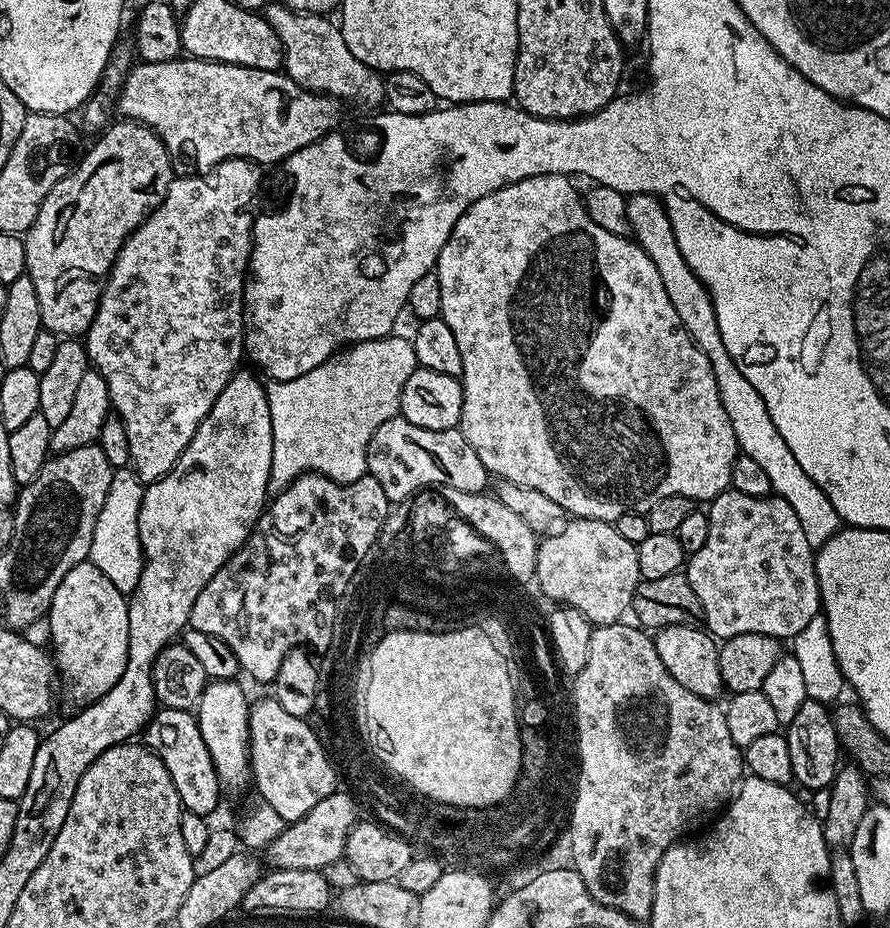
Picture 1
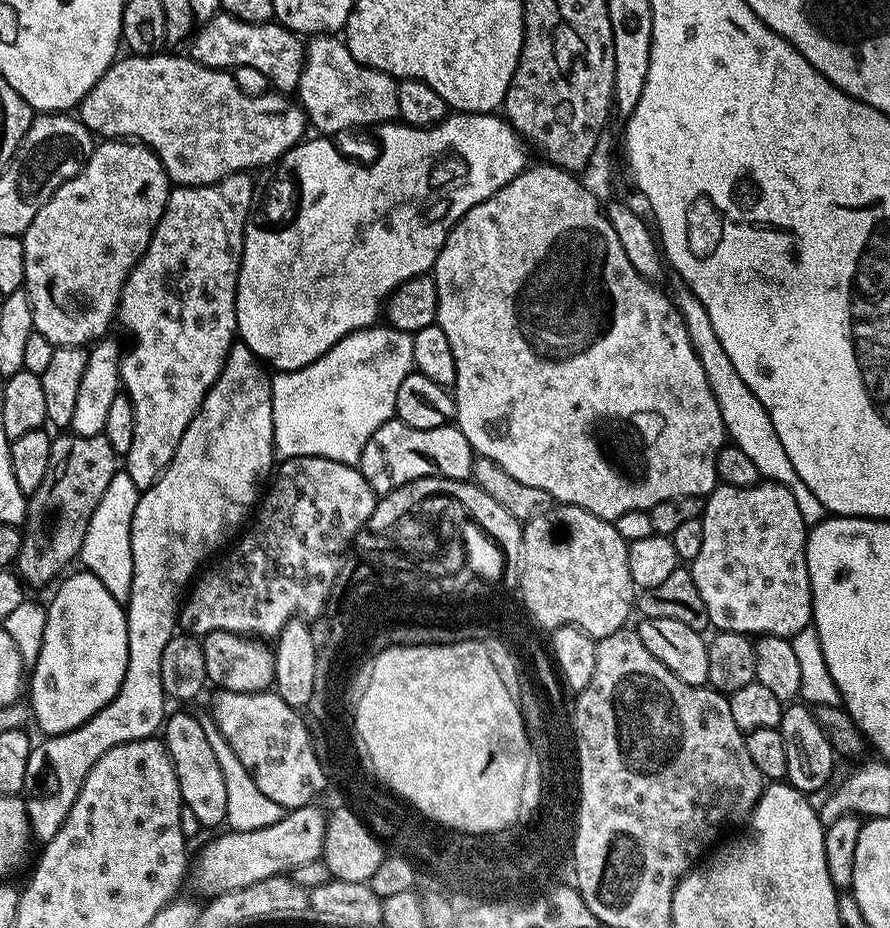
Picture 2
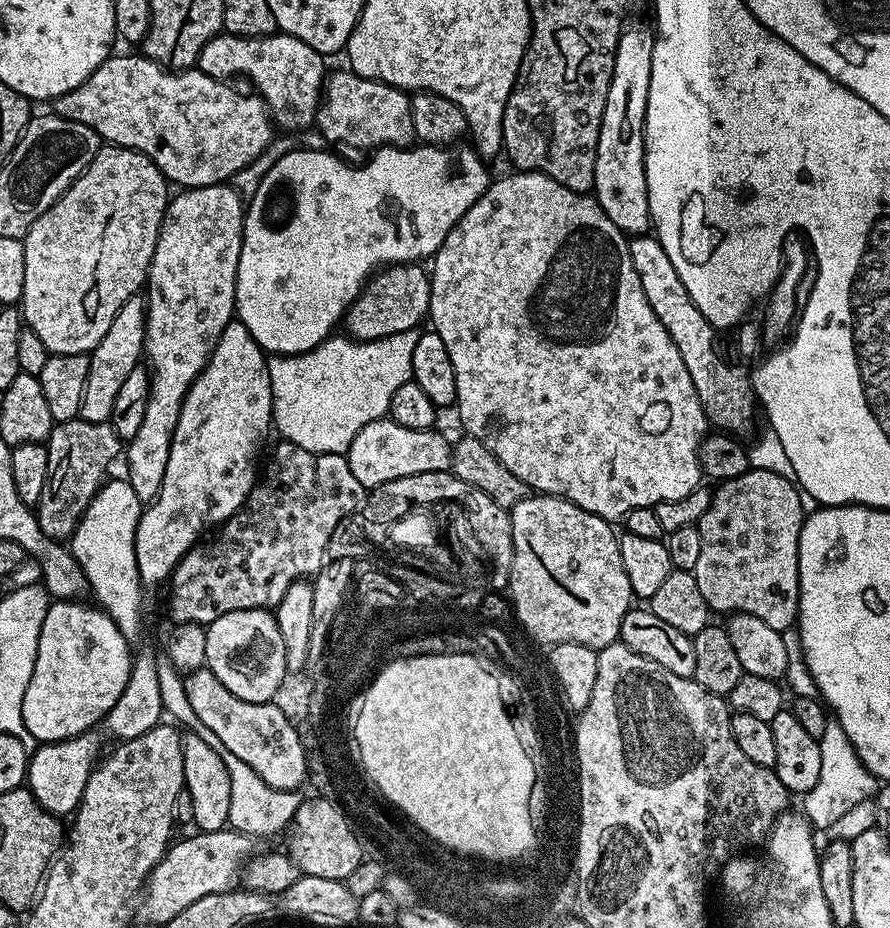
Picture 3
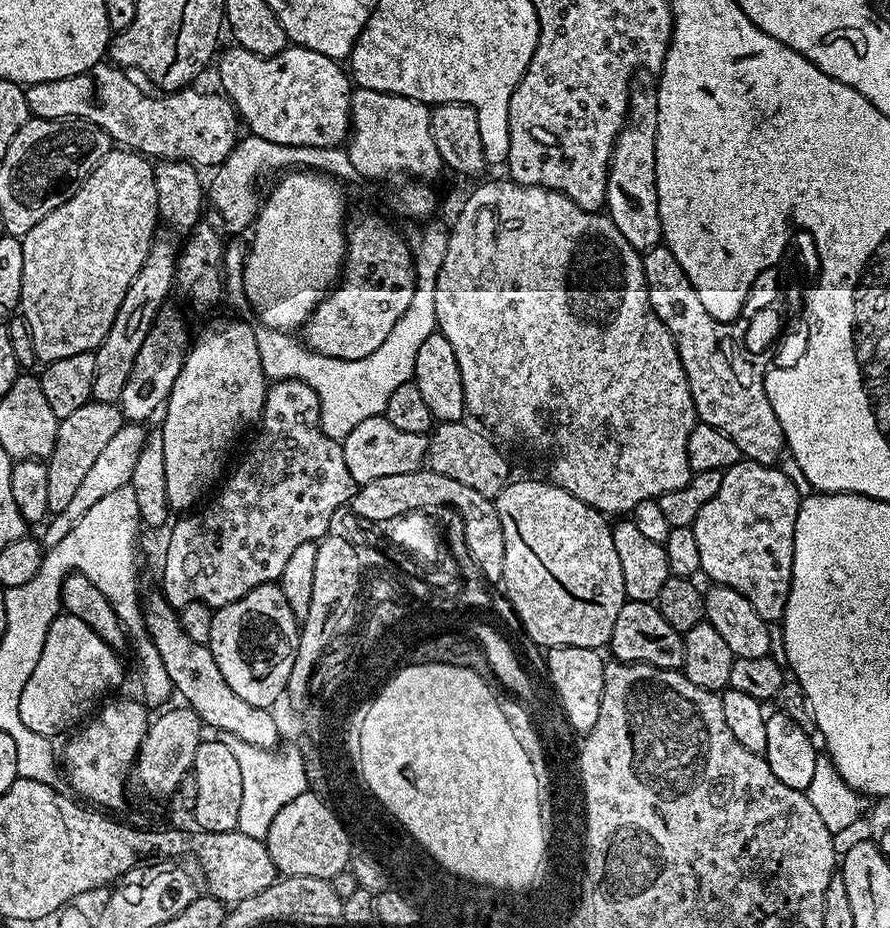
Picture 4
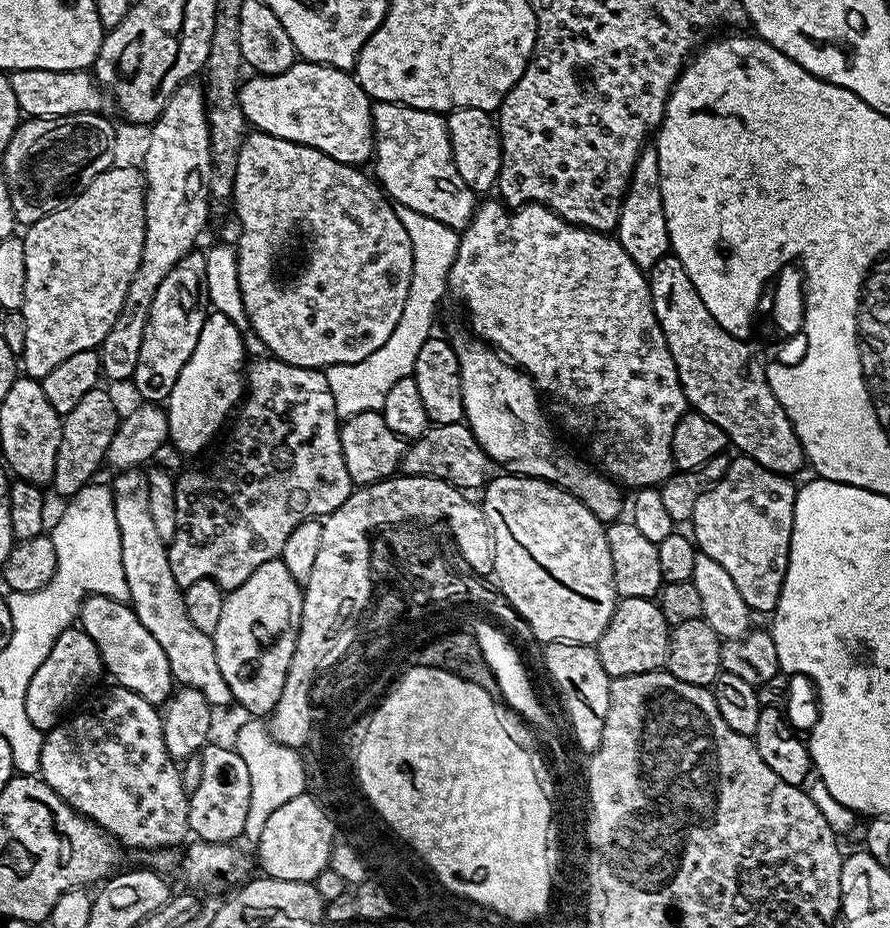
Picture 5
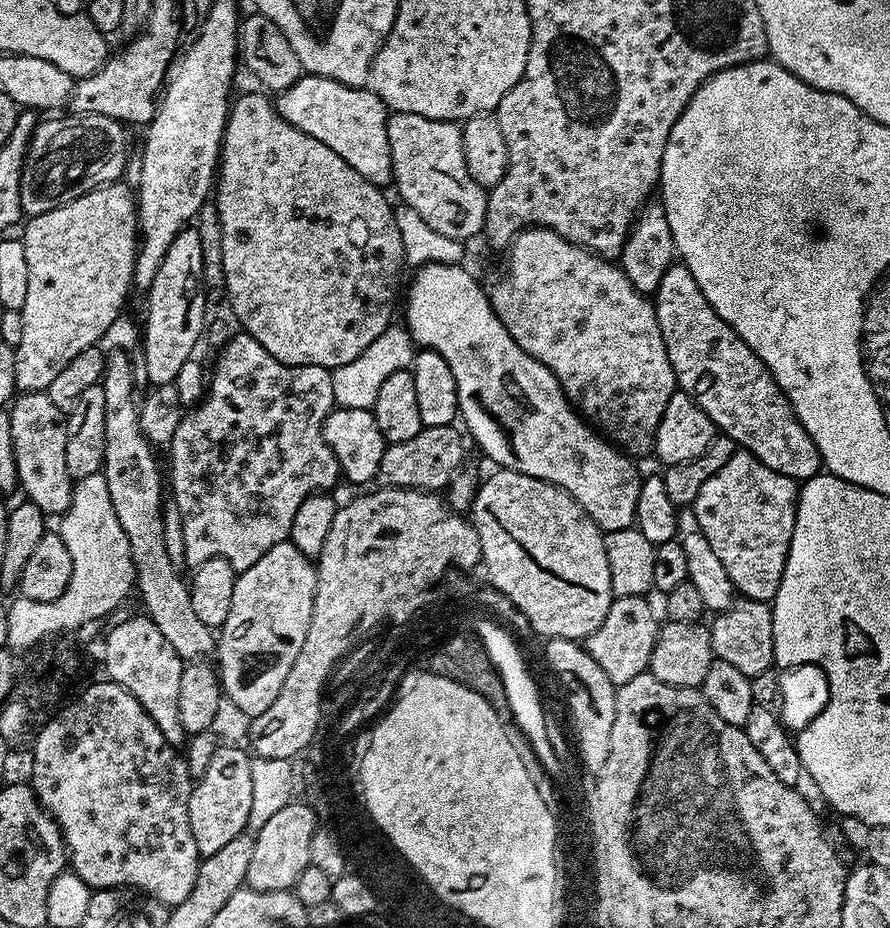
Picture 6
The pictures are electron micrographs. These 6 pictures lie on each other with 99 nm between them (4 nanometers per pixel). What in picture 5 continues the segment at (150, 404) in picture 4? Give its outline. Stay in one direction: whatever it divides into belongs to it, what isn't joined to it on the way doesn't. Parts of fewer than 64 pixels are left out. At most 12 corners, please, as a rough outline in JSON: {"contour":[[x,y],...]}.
{"contour":[[193,250],[154,293],[138,366],[141,401],[167,401],[209,311]]}

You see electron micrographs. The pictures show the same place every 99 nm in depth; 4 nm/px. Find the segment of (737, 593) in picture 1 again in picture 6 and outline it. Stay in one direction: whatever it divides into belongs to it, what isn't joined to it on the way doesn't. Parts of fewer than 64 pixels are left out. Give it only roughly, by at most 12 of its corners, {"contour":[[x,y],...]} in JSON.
{"contour":[[737,450],[698,526],[741,597],[776,599],[797,481]]}

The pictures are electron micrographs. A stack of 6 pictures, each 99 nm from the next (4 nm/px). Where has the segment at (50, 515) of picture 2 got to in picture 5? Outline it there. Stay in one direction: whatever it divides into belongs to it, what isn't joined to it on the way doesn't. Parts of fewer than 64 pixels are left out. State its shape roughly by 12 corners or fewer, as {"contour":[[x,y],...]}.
{"contour":[[104,386],[62,417],[51,487],[93,483],[121,413]]}

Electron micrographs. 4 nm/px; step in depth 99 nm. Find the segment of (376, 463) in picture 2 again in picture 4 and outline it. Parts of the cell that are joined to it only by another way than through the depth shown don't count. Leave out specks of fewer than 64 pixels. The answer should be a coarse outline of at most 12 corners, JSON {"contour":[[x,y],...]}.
{"contour":[[366,418],[342,441],[353,485],[425,467],[429,437]]}

